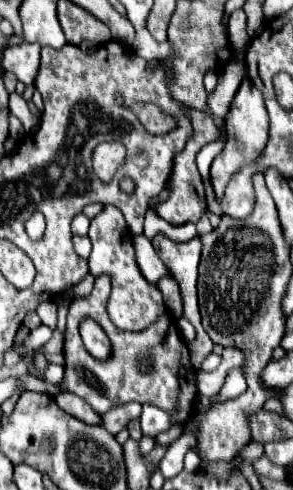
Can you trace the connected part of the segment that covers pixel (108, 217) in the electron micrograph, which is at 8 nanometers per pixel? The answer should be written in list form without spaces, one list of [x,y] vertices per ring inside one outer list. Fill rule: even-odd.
[[[103,206],[103,210],[91,220],[89,238],[93,244],[93,252],[89,256],[89,272],[93,276],[107,274],[113,284],[107,312],[111,320],[115,322],[115,326],[123,330],[145,330],[155,320],[159,320],[159,316],[167,310],[163,302],[163,294],[159,292],[155,284],[147,282],[145,276],[141,276],[139,264],[135,258],[135,248],[131,244],[131,232],[117,206]]]

